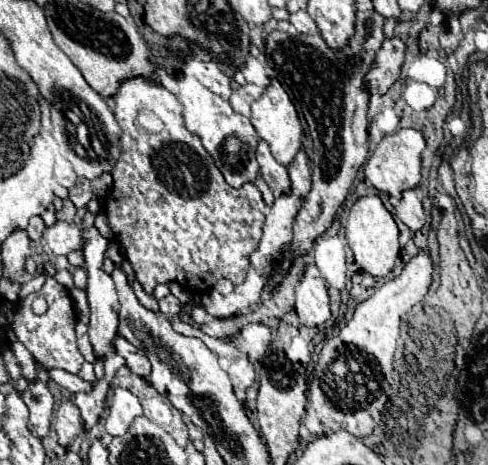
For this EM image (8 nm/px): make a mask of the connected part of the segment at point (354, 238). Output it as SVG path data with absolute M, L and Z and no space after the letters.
M363 196L351 206L345 224L345 238L355 254L355 262L365 272L375 278L385 278L393 270L395 260L399 258L399 230L391 212L383 206L379 196Z

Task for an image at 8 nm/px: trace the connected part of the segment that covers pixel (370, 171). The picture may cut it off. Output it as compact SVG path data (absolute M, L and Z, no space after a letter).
M401 128L399 132L385 136L377 144L375 152L369 156L369 160L363 166L367 180L379 192L389 194L391 198L401 198L403 190L415 188L421 180L419 170L421 170L421 152L423 152L423 148L425 148L425 140L421 136L421 132L415 130L415 128Z

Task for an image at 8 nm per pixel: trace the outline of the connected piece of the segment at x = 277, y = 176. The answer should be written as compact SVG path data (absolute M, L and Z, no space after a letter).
M259 140L259 144L257 144L257 162L259 162L261 174L263 174L265 182L267 182L267 186L273 190L275 196L289 190L287 168L273 158L273 154L269 150L269 144L265 140Z

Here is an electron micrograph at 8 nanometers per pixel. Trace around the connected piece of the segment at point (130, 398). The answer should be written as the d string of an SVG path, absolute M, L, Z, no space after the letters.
M113 388L111 404L109 404L109 416L105 422L105 428L111 436L123 436L133 422L133 418L143 416L143 408L139 404L139 398L131 394L127 388Z

